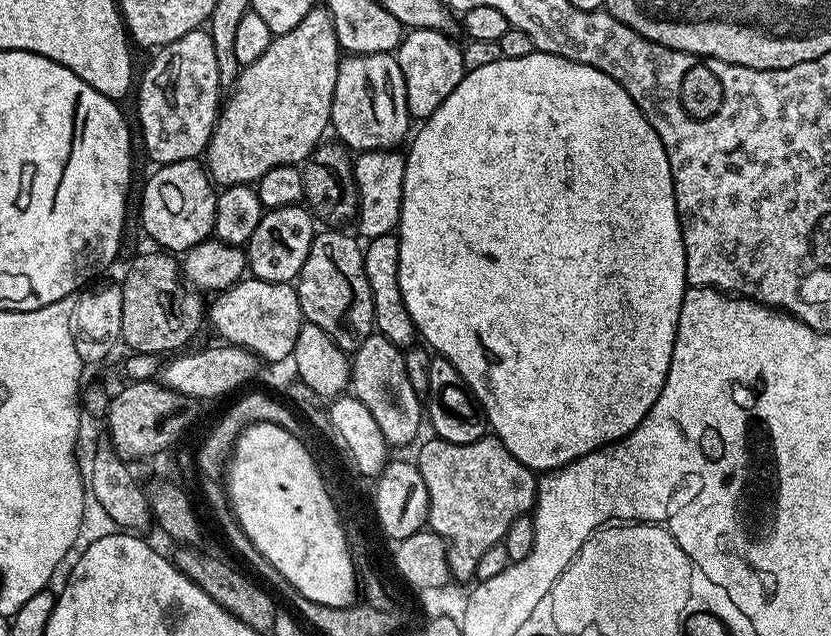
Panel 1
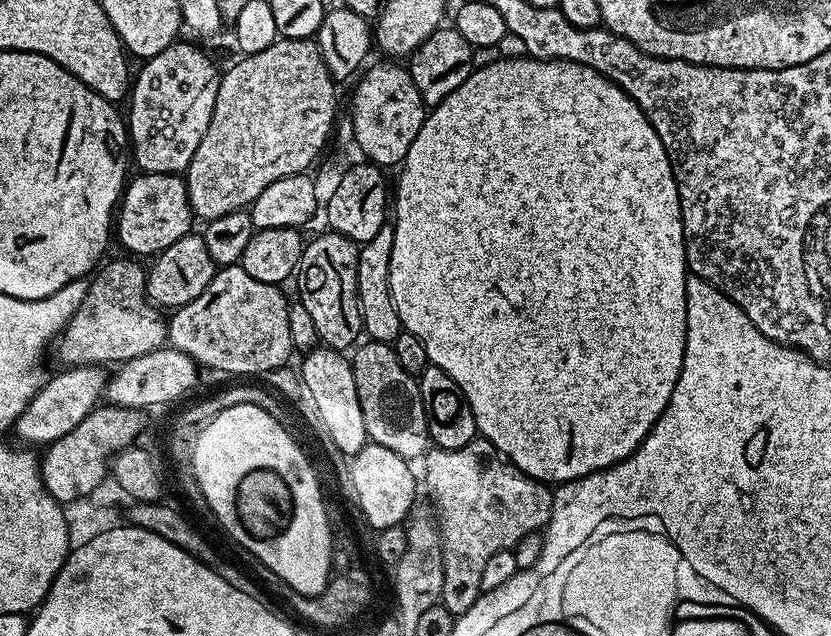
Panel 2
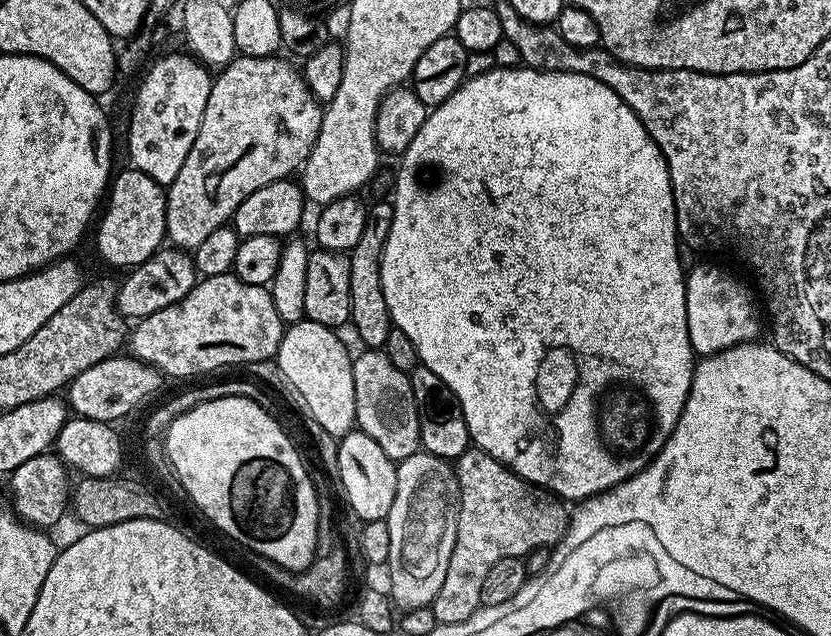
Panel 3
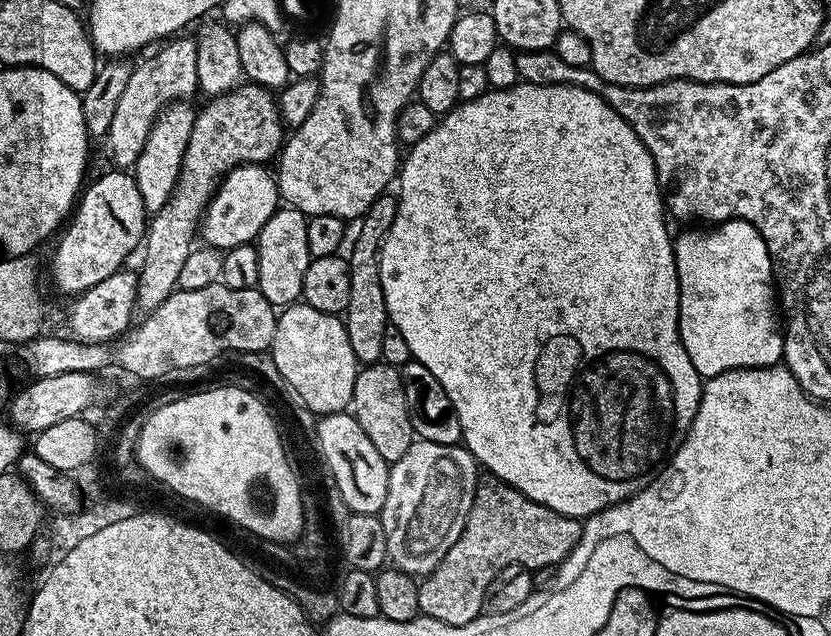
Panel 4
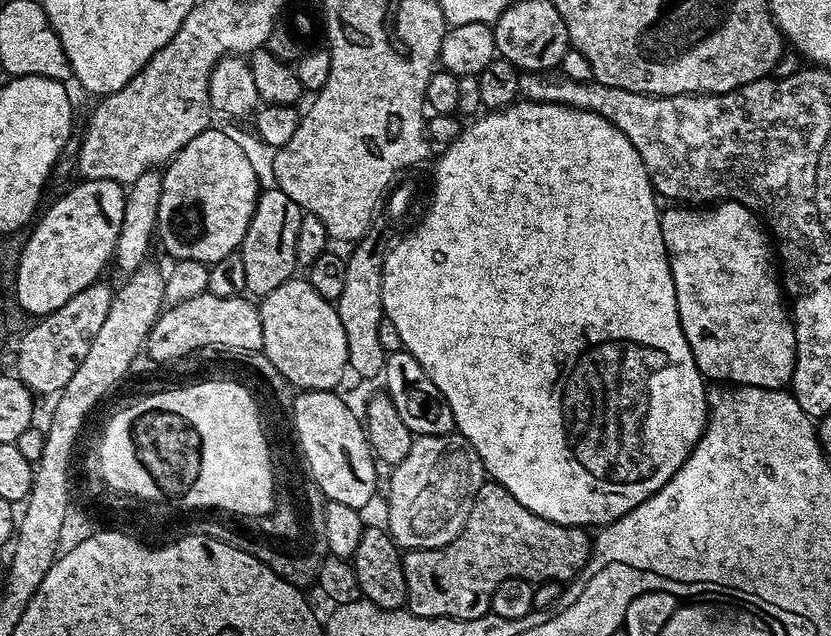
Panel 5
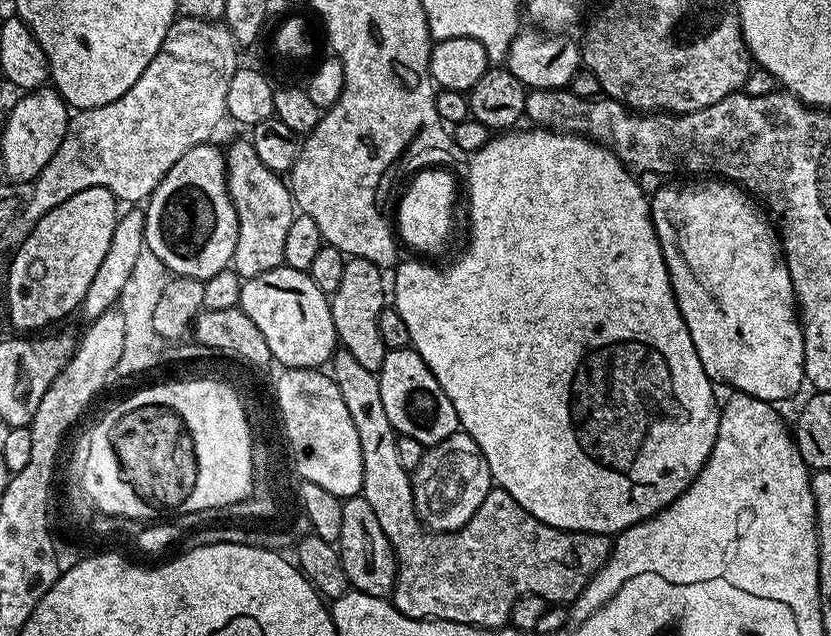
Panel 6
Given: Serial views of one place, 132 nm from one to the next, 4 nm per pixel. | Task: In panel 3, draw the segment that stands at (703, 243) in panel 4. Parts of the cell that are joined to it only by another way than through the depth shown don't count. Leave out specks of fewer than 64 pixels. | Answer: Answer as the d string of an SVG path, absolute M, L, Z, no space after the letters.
M716 264L689 267L684 281L686 286L686 322L697 357L713 356L727 348L738 348L753 343L760 332L760 316L748 288L735 280L724 268Z

